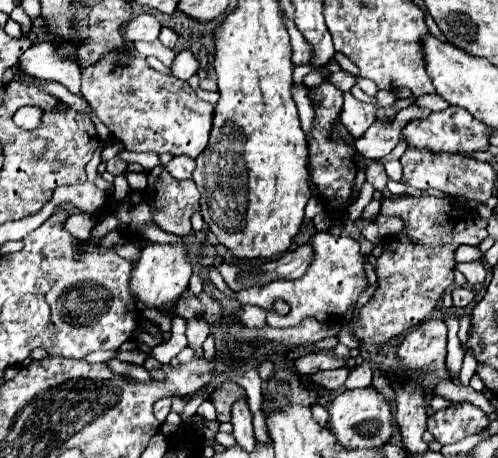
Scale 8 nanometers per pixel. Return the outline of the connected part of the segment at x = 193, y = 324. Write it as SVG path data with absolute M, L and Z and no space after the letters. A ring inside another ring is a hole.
M188 320L188 328L186 328L186 336L188 336L188 346L194 350L194 356L204 356L204 340L208 338L208 330L210 324L204 320Z

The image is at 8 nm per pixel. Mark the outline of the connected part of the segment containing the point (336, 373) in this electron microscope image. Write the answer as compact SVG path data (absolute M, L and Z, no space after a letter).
M338 368L338 370L324 370L324 372L316 372L310 376L314 386L326 388L326 390L336 390L344 384L348 376L348 368Z

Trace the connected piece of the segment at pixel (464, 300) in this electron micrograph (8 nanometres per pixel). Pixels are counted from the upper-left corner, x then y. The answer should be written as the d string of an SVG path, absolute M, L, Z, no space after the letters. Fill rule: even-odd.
M454 288L452 290L452 300L454 300L454 306L466 308L474 300L474 294L468 288Z

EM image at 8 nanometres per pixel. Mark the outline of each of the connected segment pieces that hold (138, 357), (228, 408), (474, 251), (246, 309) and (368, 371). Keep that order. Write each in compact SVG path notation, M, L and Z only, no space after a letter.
M116 350L116 358L118 360L122 360L122 362L130 362L130 364L138 364L138 366L142 366L144 364L144 358L146 358L146 354L144 352L124 352L124 350Z
M224 382L224 384L220 384L216 388L216 392L212 394L212 404L216 406L218 422L228 422L230 420L230 416L232 416L232 404L236 400L240 400L240 396L246 398L246 392L236 382Z
M472 246L456 248L456 262L470 262L470 260L480 260L480 258L482 258L482 252L478 248L472 248Z
M242 306L238 318L248 328L266 328L266 310L258 306Z
M364 360L360 366L354 366L354 368L350 368L350 376L348 376L348 380L346 380L346 388L366 388L366 386L370 386L370 382L372 382L372 368L370 368L370 364Z

